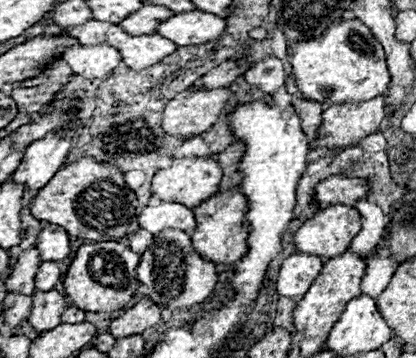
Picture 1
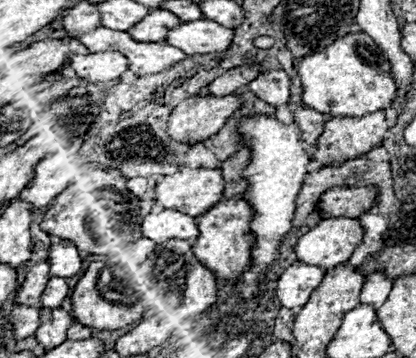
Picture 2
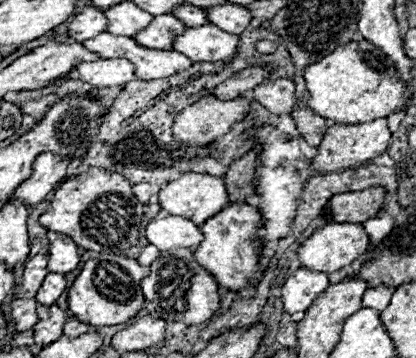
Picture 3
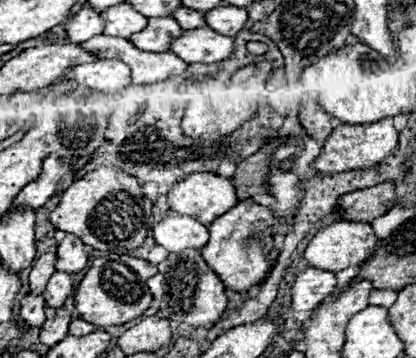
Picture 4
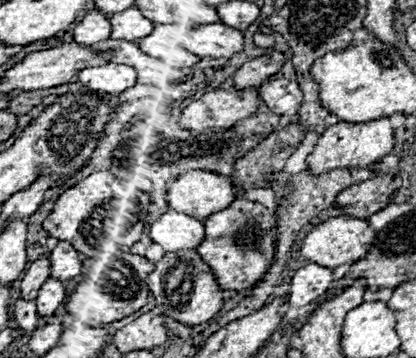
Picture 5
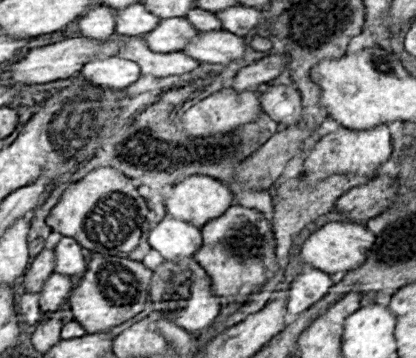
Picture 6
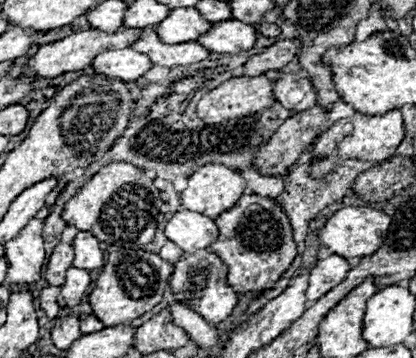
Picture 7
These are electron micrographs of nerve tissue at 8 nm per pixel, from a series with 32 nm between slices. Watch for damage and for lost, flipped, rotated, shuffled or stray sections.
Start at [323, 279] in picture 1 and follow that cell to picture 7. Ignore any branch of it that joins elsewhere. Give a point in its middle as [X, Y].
[340, 335]

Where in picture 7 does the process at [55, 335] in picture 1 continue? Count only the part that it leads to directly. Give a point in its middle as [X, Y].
[106, 347]

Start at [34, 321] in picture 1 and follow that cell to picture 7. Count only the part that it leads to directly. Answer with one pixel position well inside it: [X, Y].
[67, 332]

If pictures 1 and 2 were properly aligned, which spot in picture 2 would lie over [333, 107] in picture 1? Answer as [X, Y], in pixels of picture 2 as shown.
[337, 118]

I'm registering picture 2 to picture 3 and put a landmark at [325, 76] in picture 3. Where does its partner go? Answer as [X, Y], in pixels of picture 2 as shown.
[322, 71]

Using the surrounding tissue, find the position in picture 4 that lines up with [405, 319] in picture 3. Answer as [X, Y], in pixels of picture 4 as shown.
[412, 318]

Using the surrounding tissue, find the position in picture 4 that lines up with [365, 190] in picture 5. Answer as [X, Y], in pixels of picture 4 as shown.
[370, 194]

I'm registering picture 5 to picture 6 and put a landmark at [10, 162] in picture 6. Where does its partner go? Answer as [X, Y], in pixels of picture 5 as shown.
[8, 167]

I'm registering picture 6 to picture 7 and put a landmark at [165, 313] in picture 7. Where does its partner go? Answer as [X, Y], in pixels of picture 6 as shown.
[147, 322]

